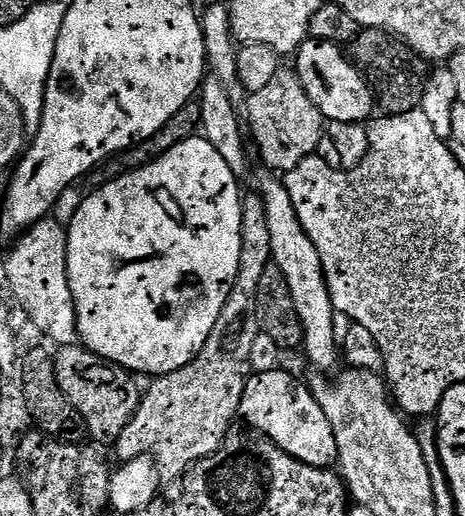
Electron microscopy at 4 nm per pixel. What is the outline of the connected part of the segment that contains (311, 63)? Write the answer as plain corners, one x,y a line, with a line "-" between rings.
312,38
302,44
295,56
295,60
297,60
295,71
301,85
305,87
305,92
311,98
311,102
319,109
326,121
351,124
368,121
374,115
374,89
368,79
359,71
356,63
350,62
348,59
345,61
341,56
329,60
329,52
328,47
319,46
318,41

